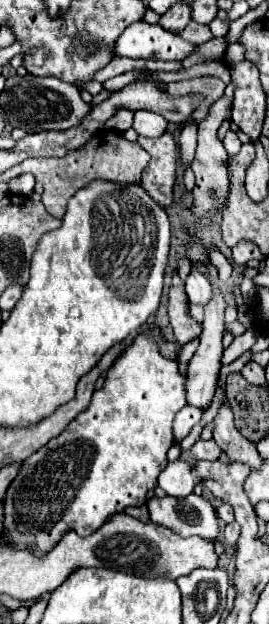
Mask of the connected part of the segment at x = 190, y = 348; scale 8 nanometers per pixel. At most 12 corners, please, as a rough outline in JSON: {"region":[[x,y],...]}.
{"region":[[195,338],[182,348],[179,357],[179,372],[186,375],[188,362],[199,346]]}

